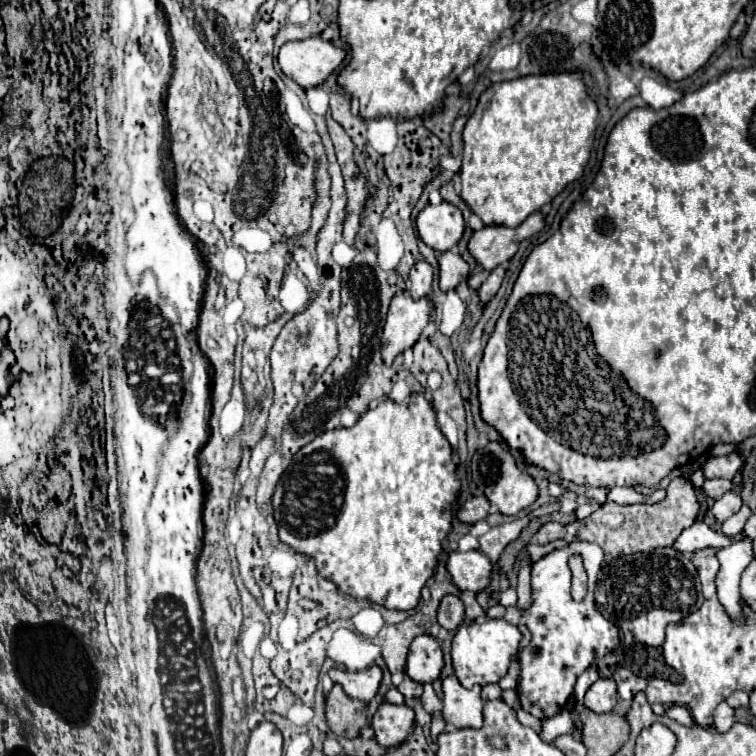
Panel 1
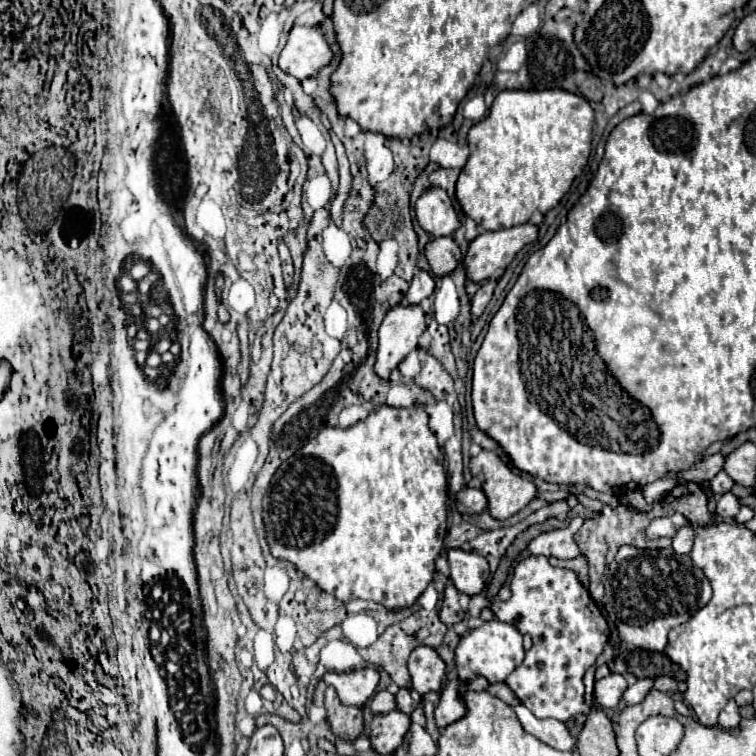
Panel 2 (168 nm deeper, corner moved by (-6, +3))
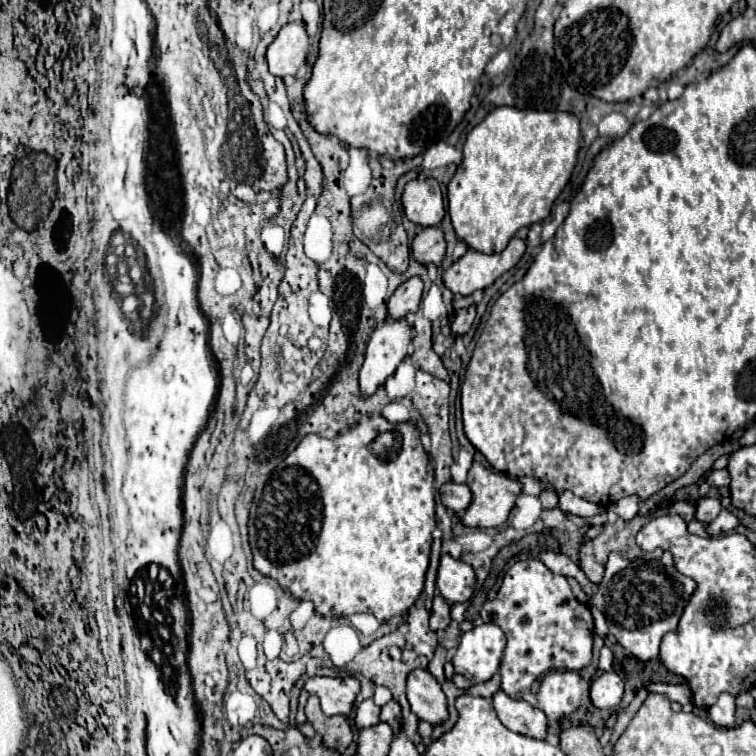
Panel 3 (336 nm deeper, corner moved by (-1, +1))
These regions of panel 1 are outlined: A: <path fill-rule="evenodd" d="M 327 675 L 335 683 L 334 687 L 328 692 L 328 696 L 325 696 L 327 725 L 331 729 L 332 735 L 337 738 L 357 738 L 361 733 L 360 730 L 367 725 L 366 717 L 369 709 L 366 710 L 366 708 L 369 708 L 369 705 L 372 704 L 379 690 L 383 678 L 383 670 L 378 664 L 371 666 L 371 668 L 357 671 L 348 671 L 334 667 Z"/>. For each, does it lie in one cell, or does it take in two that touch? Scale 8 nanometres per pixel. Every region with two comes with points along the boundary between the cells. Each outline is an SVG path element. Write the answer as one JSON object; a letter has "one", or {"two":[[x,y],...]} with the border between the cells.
{"A":{"two":[[335,683],[345,693],[351,697],[362,699],[368,705]]}}

